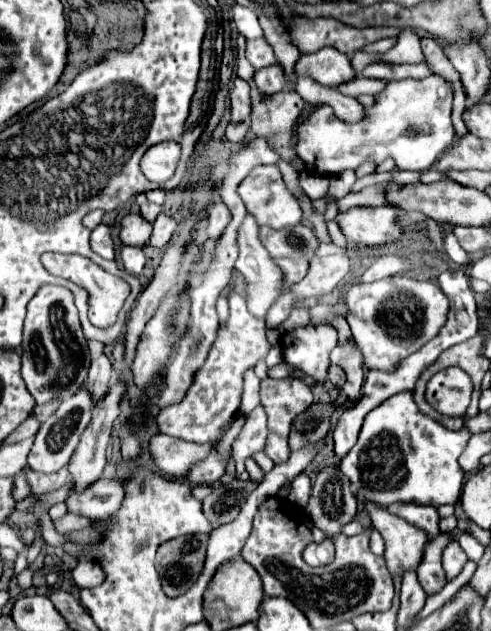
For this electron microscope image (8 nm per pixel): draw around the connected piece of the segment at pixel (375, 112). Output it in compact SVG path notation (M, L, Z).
M438 75L426 79L390 81L374 95L374 105L364 107L364 117L358 123L338 119L328 105L316 107L298 125L296 153L306 169L314 175L338 175L346 169L356 171L362 163L380 165L392 159L398 169L420 171L428 169L444 149L452 147L452 85Z

